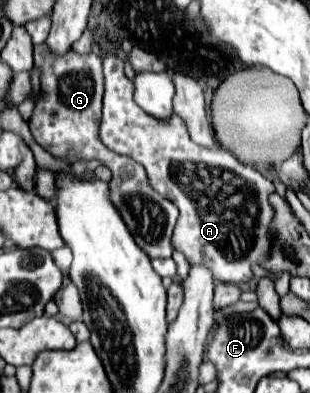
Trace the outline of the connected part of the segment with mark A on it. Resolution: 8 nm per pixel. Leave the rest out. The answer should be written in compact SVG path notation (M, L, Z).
M107 57L103 59L103 75L105 75L105 97L103 97L103 119L101 119L101 141L115 153L119 155L127 155L131 157L133 161L141 163L147 171L147 177L151 181L151 187L159 193L163 193L169 201L173 201L177 207L179 207L179 219L177 219L177 225L175 225L175 231L173 231L173 247L183 251L185 257L189 259L189 263L205 263L211 271L213 271L213 277L215 281L221 281L221 283L245 283L253 277L251 273L251 265L253 263L261 263L263 261L263 253L267 253L267 225L271 223L271 205L267 201L267 195L271 193L273 189L273 183L269 179L265 179L259 171L255 171L253 167L249 165L243 165L239 163L229 151L223 151L223 149L203 149L199 145L195 145L191 139L189 139L189 133L183 125L183 121L179 121L179 117L175 115L171 121L167 121L167 125L163 125L161 121L155 121L153 117L147 117L147 113L143 113L143 109L139 109L139 105L133 101L133 83L125 77L123 73L123 63L121 61L115 61L115 57Z

